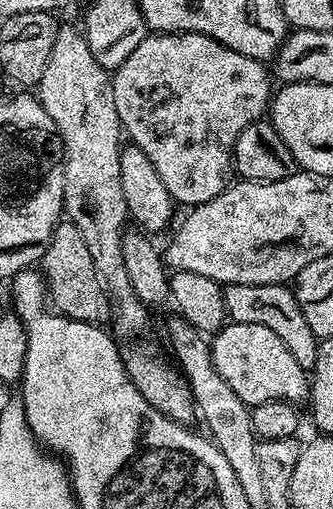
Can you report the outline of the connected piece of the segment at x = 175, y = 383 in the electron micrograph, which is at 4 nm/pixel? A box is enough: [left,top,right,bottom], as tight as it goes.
[36,25,196,424]

